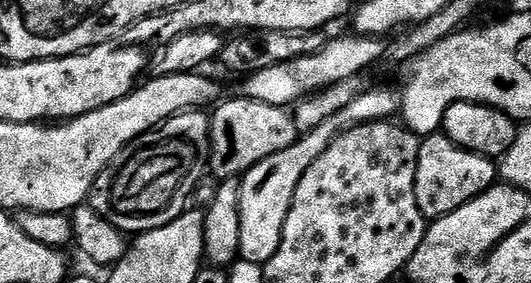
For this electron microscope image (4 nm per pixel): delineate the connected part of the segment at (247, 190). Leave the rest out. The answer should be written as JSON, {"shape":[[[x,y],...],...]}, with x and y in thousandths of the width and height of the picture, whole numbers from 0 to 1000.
{"shape":[[[708,311],[687,322],[652,389],[637,389],[629,417],[614,417],[606,445],[571,470],[554,516],[539,530],[524,530],[524,544],[508,544],[486,587],[478,587],[452,636],[452,753],[456,756],[456,855],[452,859],[452,915],[495,940],[524,883],[531,855],[531,813],[539,799],[539,756],[546,756],[546,728],[554,714],[554,671],[561,671],[561,643],[569,643],[569,615],[584,601],[584,587],[601,558],[614,516],[637,466],[663,452],[669,438],[702,438],[708,424],[731,424],[753,396],[753,343],[731,311]]]}

